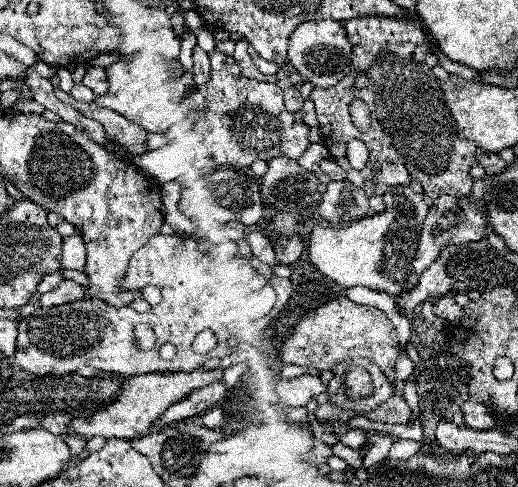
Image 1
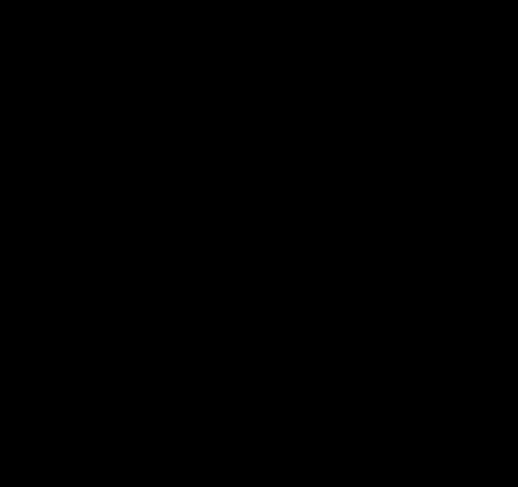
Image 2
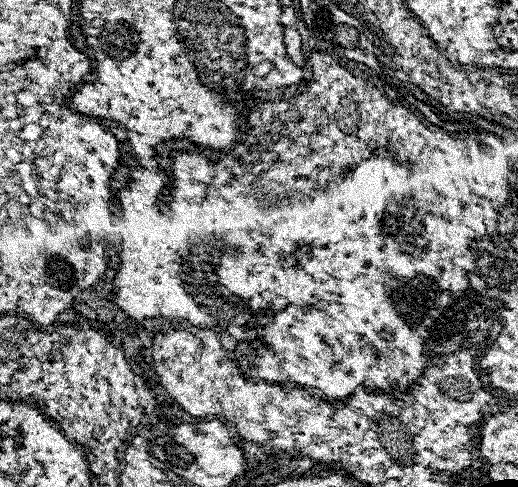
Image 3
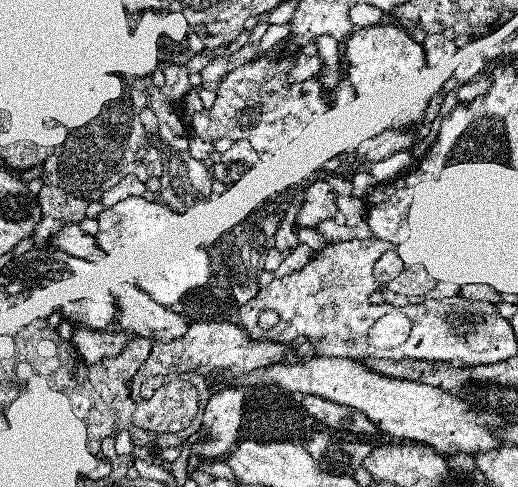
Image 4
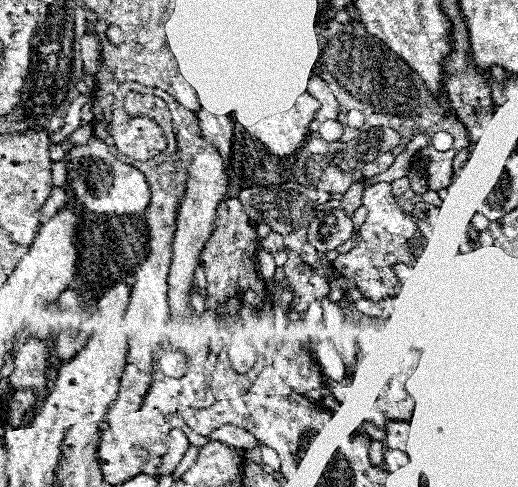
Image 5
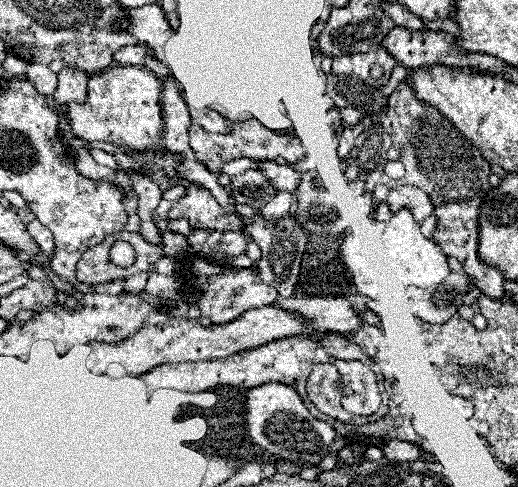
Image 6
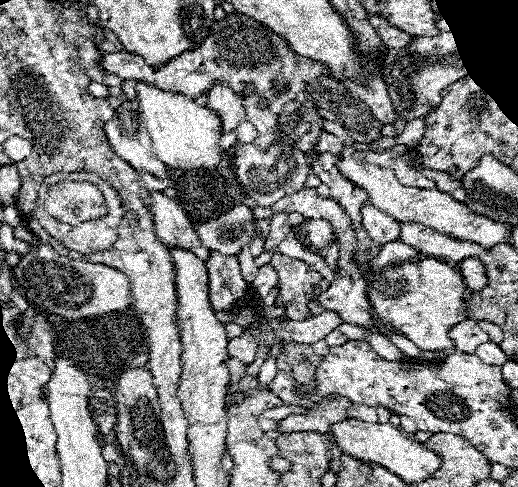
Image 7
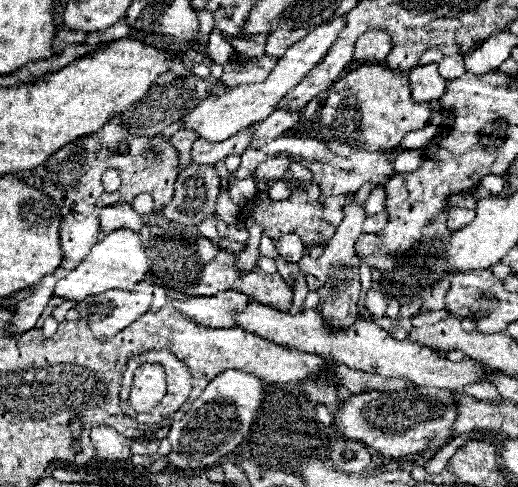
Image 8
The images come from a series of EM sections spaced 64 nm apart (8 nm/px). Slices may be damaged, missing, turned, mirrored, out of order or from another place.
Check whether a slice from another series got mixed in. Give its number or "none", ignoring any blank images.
3

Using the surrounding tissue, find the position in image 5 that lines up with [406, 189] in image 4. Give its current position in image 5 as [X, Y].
[311, 377]

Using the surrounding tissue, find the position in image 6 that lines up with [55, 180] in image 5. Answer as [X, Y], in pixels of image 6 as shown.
[286, 469]

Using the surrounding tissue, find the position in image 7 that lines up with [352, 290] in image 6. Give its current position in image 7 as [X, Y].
[174, 177]

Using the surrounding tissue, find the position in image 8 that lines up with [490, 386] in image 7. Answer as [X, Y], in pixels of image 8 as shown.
[485, 86]

